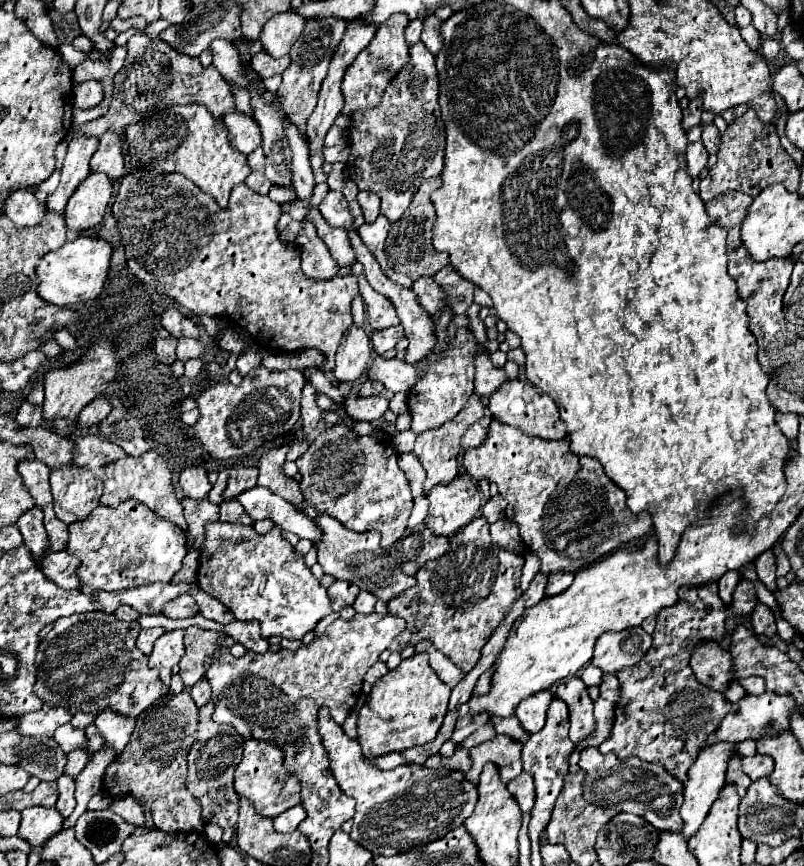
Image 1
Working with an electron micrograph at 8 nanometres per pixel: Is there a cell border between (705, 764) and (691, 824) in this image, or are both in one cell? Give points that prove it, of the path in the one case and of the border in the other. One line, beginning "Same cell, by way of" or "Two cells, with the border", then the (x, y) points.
Same cell, by way of (703, 799)

